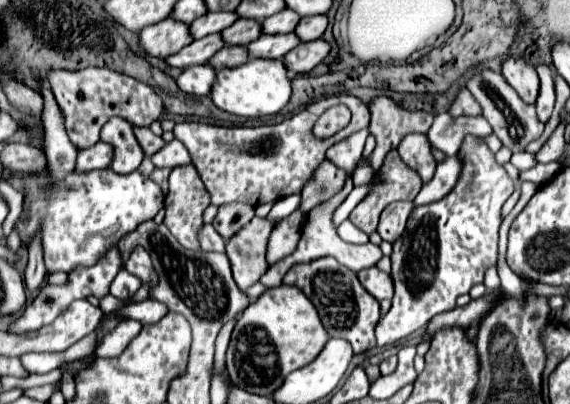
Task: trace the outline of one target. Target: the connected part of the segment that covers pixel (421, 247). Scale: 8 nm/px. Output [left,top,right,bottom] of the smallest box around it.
[376,135,516,347]

